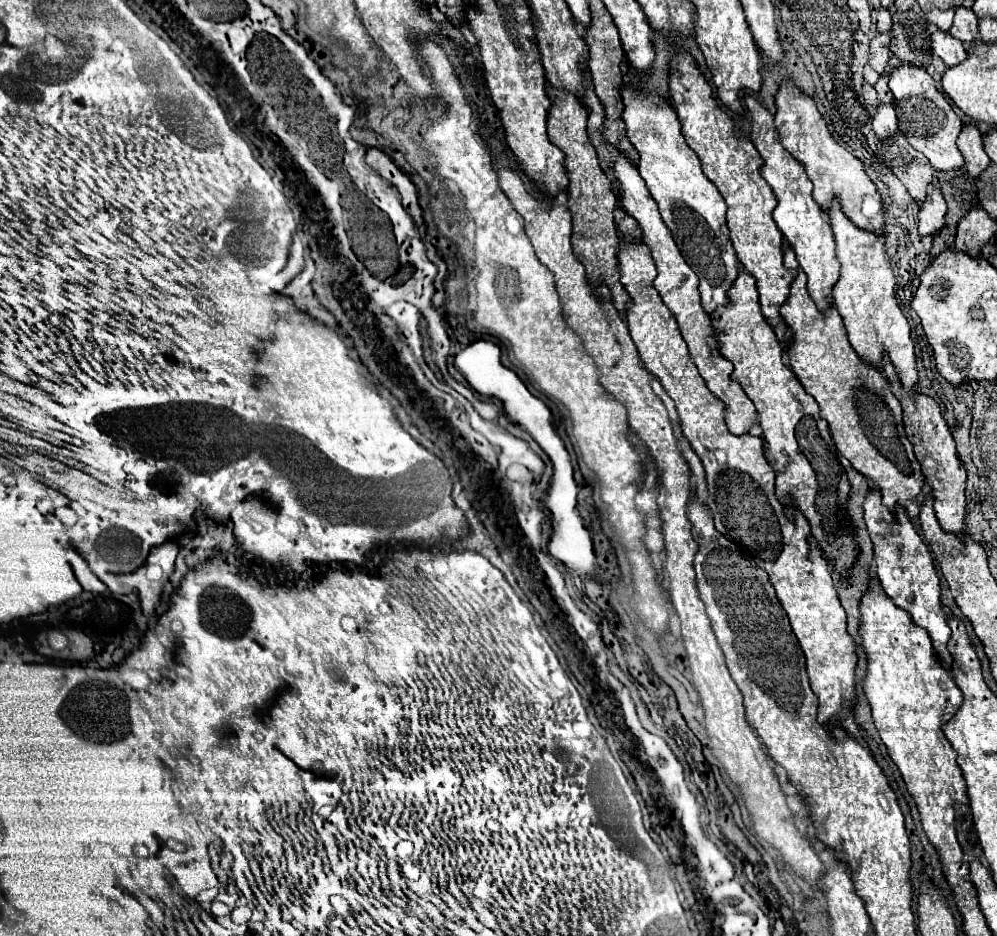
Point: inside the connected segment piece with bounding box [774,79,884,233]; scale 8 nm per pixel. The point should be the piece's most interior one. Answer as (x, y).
(835, 172)

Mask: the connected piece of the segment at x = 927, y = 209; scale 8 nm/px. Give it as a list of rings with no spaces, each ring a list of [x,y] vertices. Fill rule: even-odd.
[[[930,185],[926,201],[922,203],[922,209],[918,213],[918,233],[920,235],[936,235],[944,225],[944,215],[946,215],[946,201],[940,193],[938,187]]]

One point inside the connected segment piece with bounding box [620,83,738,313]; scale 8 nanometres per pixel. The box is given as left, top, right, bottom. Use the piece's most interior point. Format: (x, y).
(692, 208)

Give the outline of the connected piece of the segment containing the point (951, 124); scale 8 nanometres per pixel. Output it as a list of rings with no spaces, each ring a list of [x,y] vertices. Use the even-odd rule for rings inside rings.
[[[904,65],[890,73],[890,89],[896,97],[894,109],[898,113],[898,127],[908,143],[920,151],[936,171],[952,171],[964,167],[964,157],[956,145],[956,139],[964,127],[960,117],[954,113],[948,99],[936,89],[934,79],[922,67]]]

